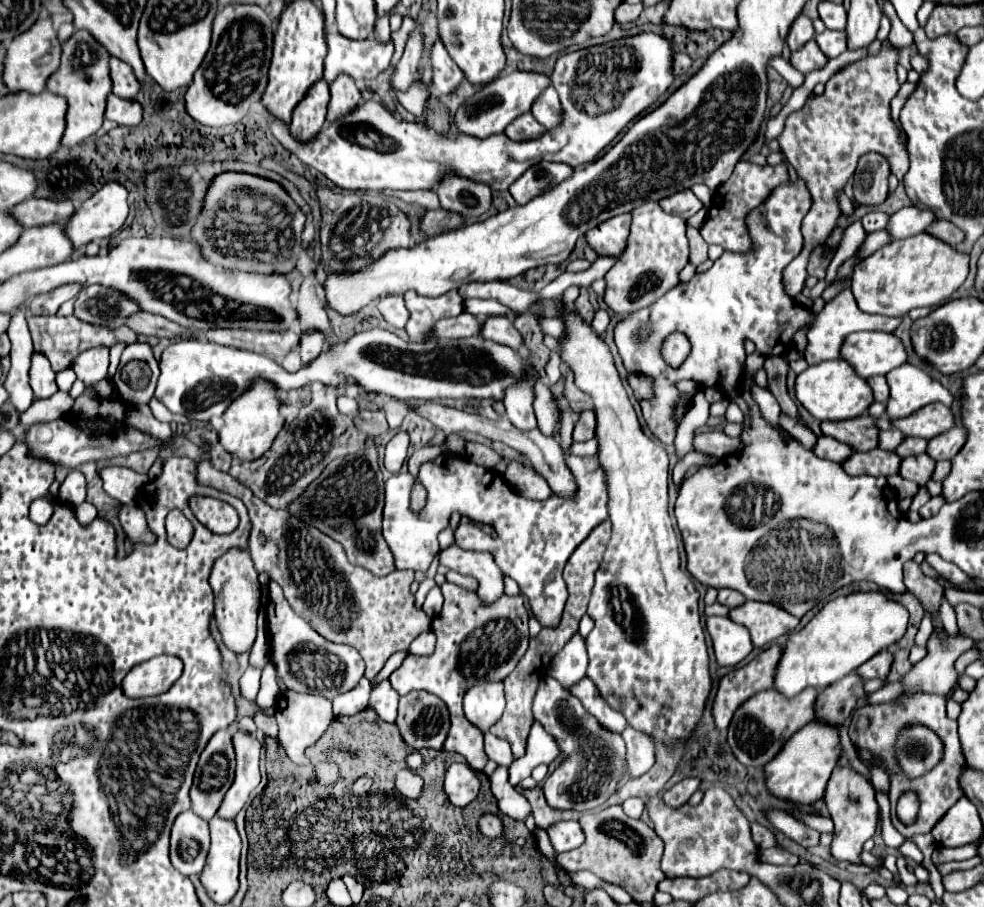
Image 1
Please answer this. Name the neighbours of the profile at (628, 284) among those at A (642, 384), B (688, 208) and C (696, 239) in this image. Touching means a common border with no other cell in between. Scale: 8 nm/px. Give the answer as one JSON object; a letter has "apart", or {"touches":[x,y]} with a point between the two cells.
{"A":"apart","B":{"touches":[669,213]},"C":{"touches":[688,243]}}

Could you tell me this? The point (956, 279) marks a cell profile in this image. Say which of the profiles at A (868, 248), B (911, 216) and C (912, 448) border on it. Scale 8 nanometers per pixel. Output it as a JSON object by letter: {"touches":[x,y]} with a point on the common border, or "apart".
{"A":{"touches":[875,251]},"B":{"touches":[910,236]},"C":"apart"}

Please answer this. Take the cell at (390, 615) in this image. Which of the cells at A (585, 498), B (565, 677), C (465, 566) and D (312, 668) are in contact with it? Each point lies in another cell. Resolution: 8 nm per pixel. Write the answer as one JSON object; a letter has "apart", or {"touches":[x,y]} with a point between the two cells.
{"A":{"touches":[406,569]},"B":"apart","C":"apart","D":{"touches":[316,630]}}

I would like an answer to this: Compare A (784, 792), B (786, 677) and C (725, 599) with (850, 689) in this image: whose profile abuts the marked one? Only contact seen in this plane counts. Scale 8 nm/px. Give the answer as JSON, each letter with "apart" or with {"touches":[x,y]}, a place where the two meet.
{"A":{"touches":[825,723]},"B":{"touches":[837,681]},"C":"apart"}

